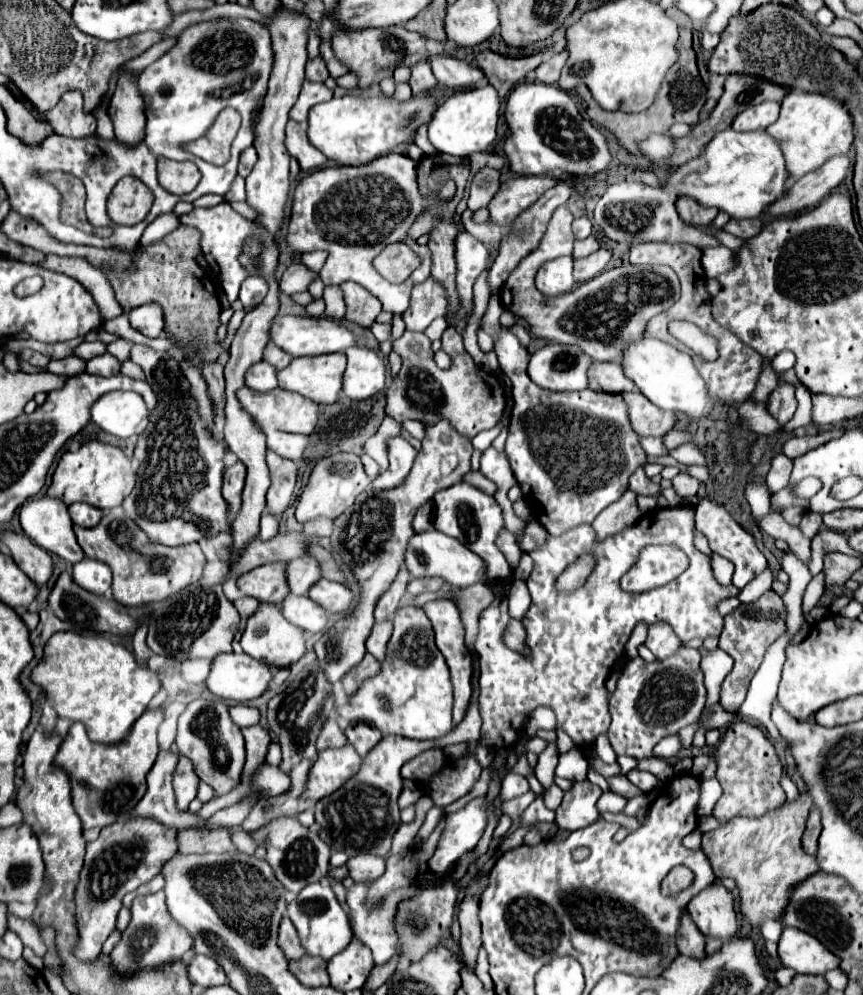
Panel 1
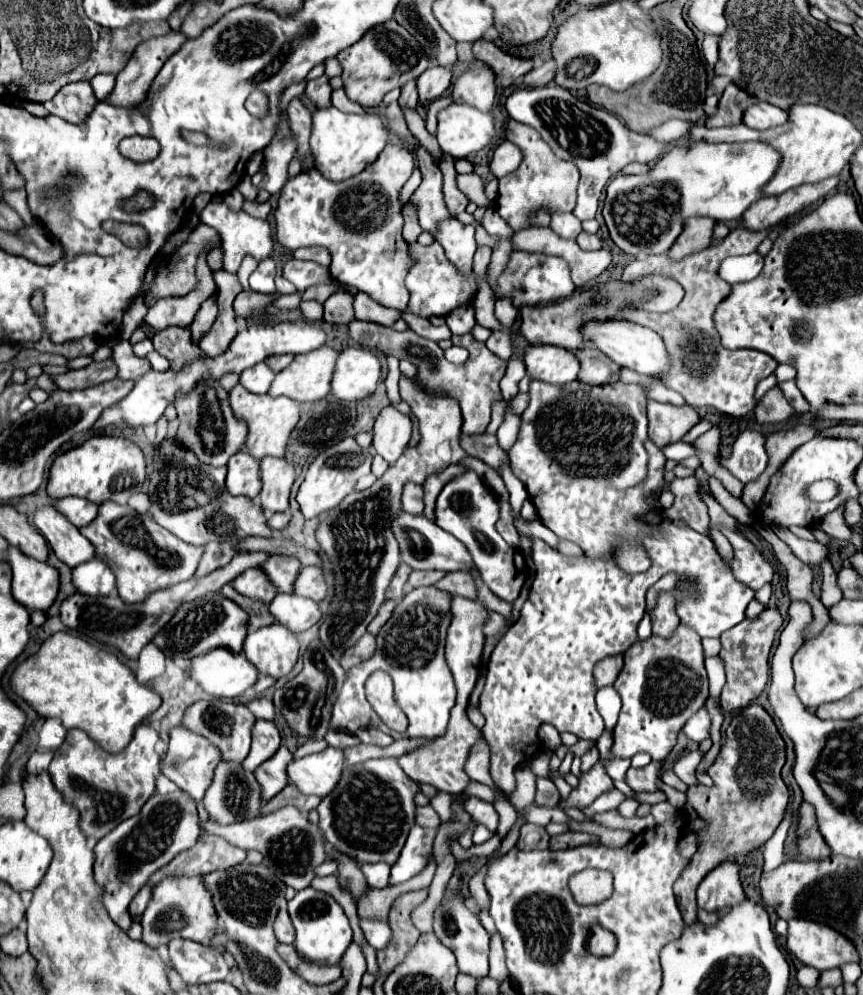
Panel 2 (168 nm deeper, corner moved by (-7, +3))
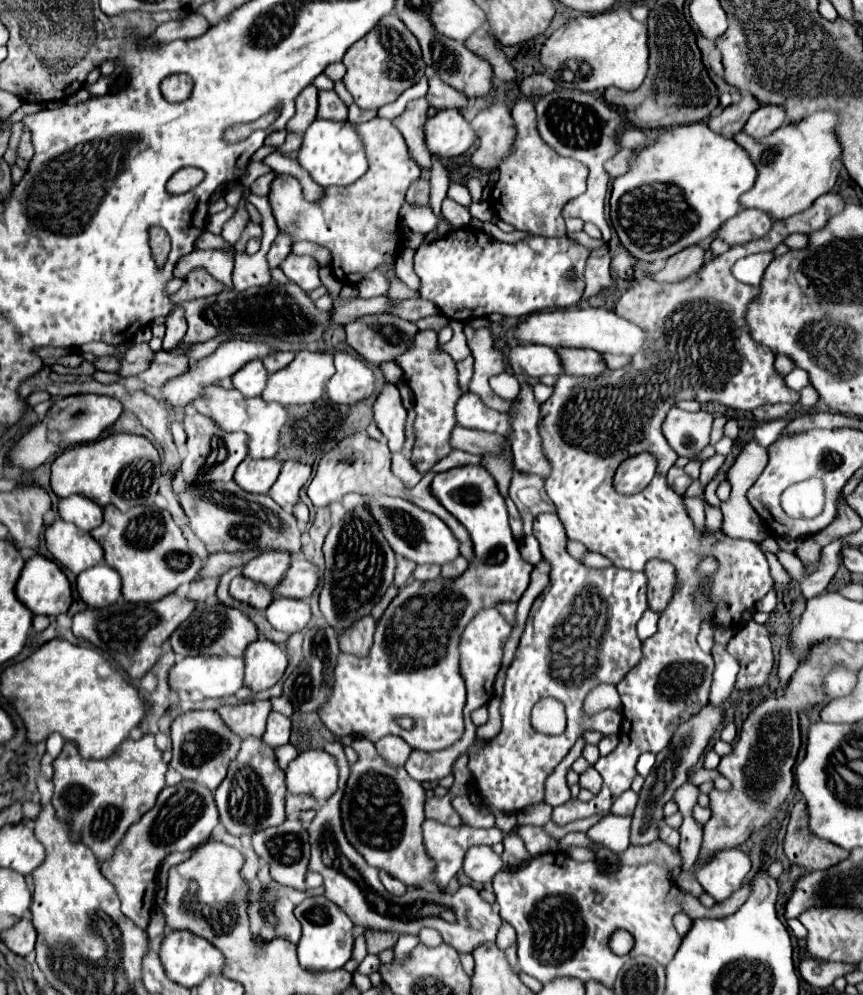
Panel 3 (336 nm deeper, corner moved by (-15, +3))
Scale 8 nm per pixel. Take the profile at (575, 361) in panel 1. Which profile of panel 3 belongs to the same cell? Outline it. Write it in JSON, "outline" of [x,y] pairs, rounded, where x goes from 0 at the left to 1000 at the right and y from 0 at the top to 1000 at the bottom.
{"outline":[[[598,347],[586,357],[589,369],[596,377],[605,375],[614,381],[626,381],[630,377],[651,375],[649,359],[640,349],[633,347]]]}

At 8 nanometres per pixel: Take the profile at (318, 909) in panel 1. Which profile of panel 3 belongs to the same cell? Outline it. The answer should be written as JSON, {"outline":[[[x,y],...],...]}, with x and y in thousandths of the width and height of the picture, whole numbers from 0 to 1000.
{"outline":[[[355,902],[343,914],[343,924],[350,928],[350,942],[345,946],[345,966],[357,976],[387,976],[399,972],[399,968],[408,960],[410,950],[410,928],[406,922],[385,910],[378,902]]]}

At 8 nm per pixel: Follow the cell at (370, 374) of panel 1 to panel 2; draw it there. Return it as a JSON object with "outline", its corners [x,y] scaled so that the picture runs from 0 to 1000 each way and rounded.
{"outline":[[[403,349],[392,359],[385,381],[385,397],[394,403],[417,403],[429,399],[438,389],[440,377],[443,367],[429,351]]]}

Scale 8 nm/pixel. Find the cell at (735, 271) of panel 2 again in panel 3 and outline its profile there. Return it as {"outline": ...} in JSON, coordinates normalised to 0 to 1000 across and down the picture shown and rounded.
{"outline":[[[876,254],[876,256],[867,256],[862,260],[857,260],[851,268],[848,274],[855,282],[867,284],[867,286],[881,286],[885,270],[892,266],[892,262],[897,260],[897,254]]]}

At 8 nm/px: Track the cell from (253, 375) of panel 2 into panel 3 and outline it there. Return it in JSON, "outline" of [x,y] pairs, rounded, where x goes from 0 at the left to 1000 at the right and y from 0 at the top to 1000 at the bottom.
{"outline":[[[290,363],[283,367],[283,371],[278,371],[278,375],[271,375],[267,381],[271,391],[276,391],[283,399],[299,399],[308,387],[308,379],[311,375],[304,363]]]}

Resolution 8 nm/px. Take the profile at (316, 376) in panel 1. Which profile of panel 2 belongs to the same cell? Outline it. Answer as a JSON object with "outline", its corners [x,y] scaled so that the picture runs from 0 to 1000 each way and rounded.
{"outline":[[[385,349],[343,357],[341,363],[320,377],[311,397],[331,397],[343,403],[368,403],[382,397],[385,375],[394,353]]]}

